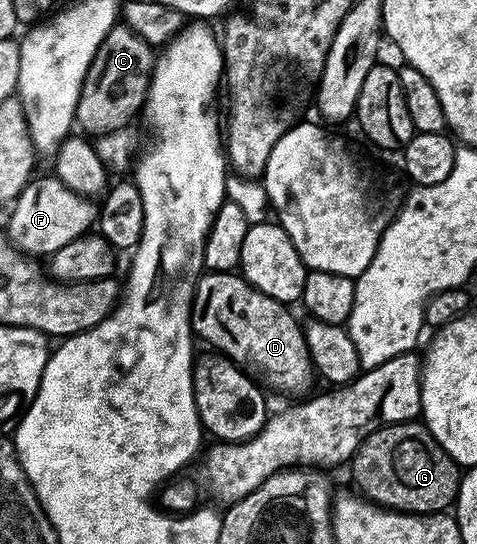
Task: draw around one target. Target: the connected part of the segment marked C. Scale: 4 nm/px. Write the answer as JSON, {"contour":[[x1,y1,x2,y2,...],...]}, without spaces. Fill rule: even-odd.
{"contour":[[124,25,113,27,111,33,107,33,103,45,99,45,91,61,91,69,87,69,87,77,79,93,76,126,82,127,81,131,89,137,115,133,130,126,134,122,132,119,142,114,145,99,149,96,154,62,154,47,139,37,139,33]]}

